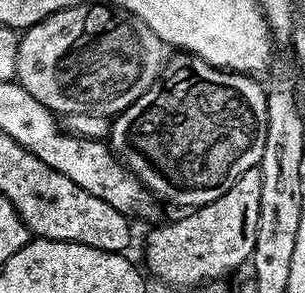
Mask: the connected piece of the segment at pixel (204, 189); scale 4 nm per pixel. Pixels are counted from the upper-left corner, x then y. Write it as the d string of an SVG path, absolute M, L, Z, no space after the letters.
M174 53L162 65L162 72L128 109L113 116L108 146L130 172L145 185L151 196L159 195L182 209L203 207L216 201L248 169L258 167L266 136L266 91L253 75L214 67L199 55Z

